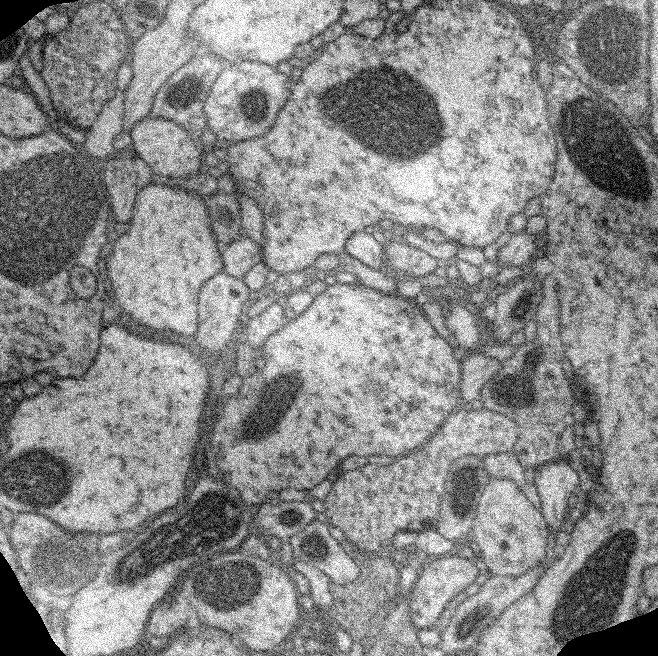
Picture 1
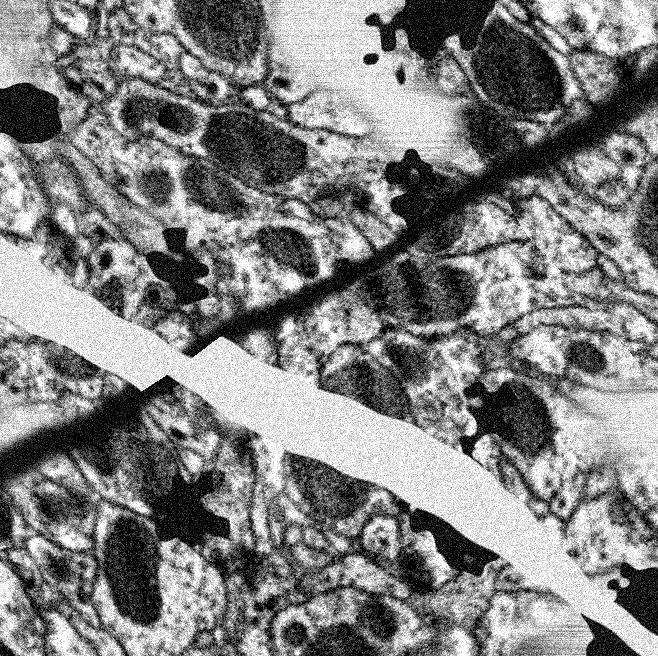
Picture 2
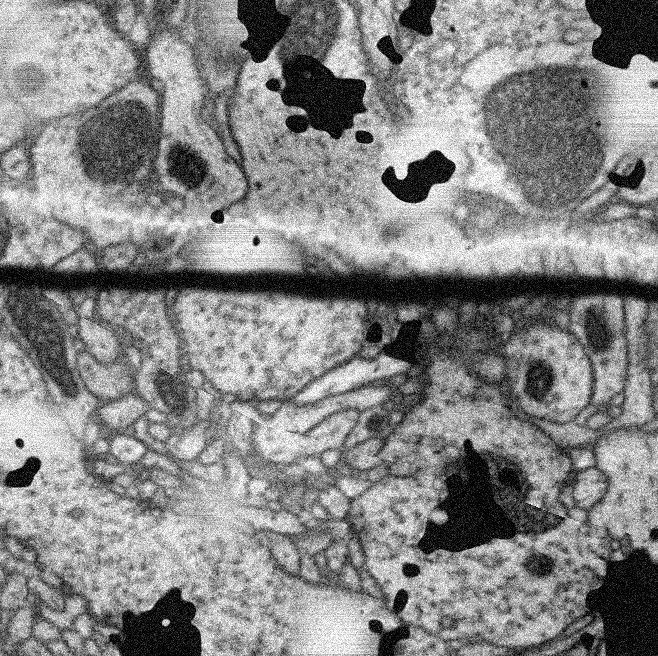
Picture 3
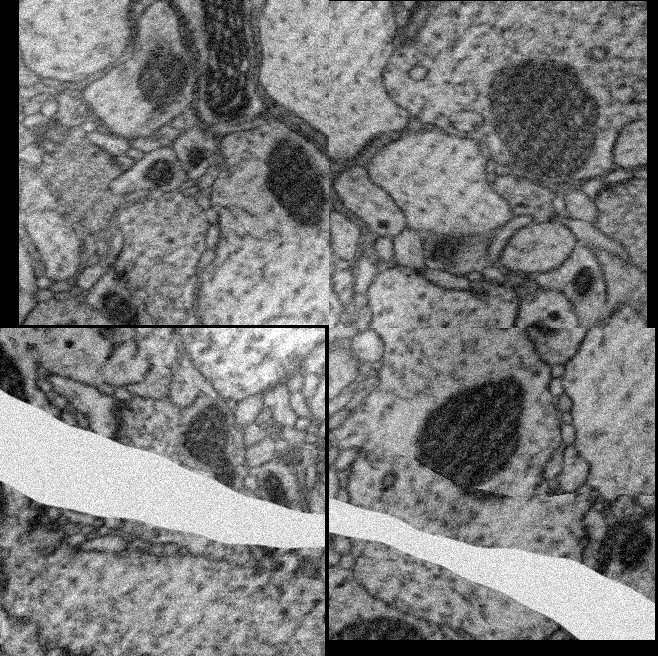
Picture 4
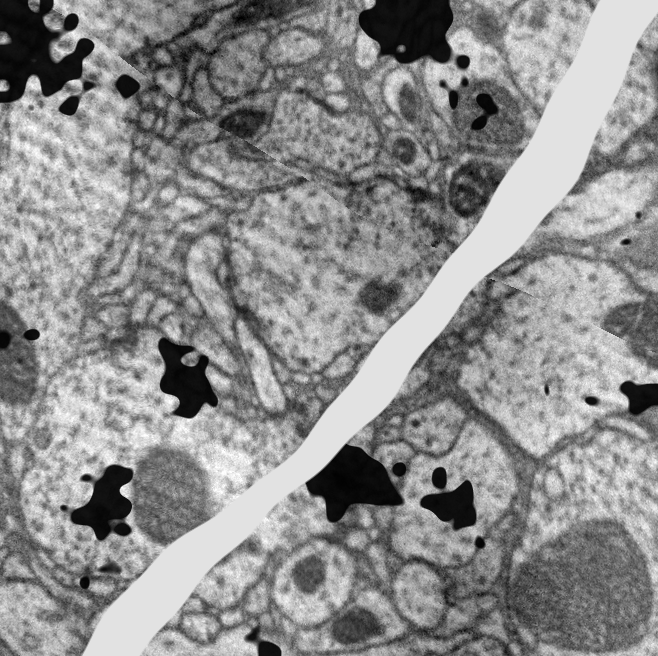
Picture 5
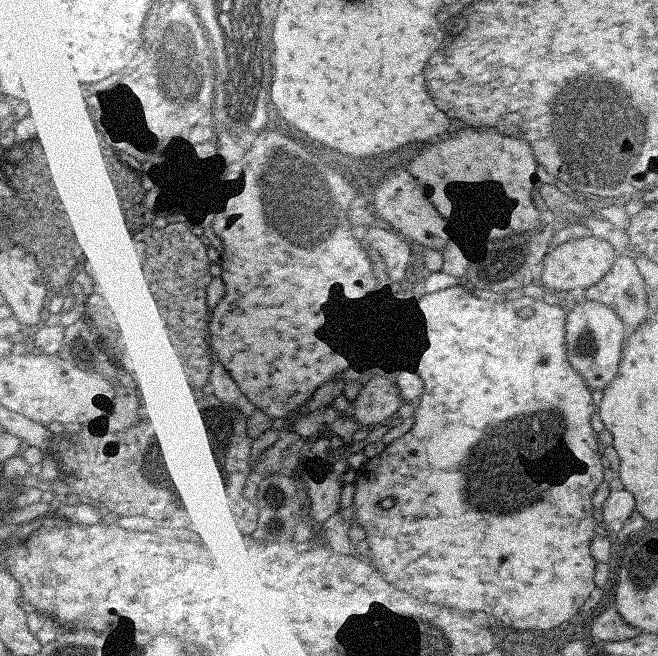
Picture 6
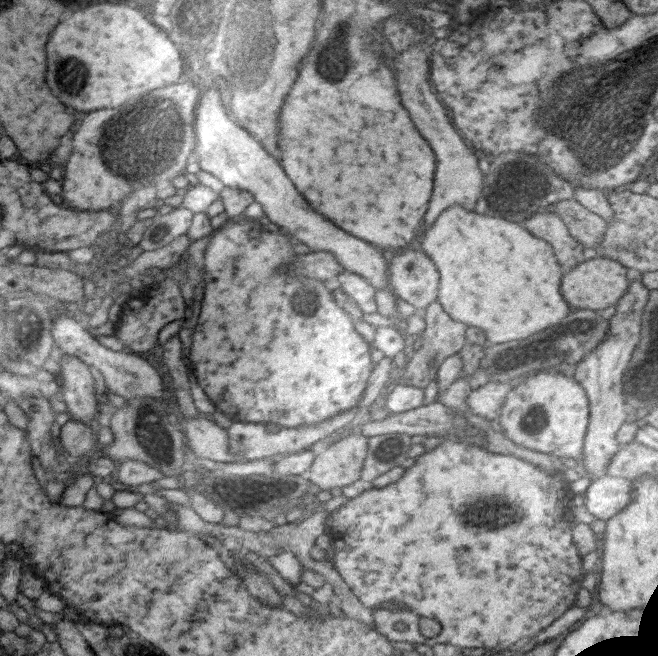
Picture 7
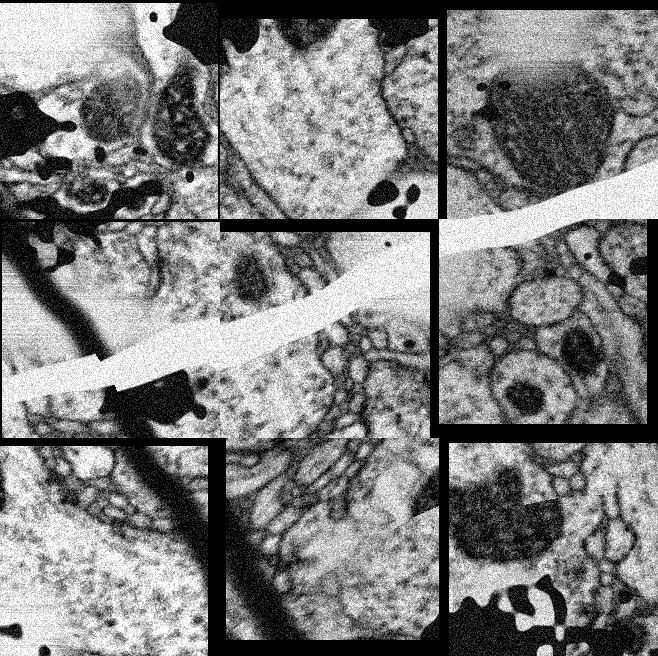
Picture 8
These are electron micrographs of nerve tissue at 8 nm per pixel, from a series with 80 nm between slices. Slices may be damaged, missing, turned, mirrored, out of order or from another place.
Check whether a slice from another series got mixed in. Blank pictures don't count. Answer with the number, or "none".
2

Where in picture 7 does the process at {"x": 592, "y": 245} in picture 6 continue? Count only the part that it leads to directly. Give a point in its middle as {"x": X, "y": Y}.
{"x": 595, "y": 284}

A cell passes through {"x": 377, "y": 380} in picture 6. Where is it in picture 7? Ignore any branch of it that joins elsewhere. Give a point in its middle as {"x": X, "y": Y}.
{"x": 341, "y": 464}

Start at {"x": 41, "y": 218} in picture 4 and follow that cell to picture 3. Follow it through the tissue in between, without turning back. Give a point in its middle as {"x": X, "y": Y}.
{"x": 96, "y": 333}

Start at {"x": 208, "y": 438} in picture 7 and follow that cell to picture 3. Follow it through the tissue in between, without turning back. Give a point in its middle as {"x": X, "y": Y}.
{"x": 279, "y": 441}

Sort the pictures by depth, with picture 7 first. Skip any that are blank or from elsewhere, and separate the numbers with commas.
7, 3, 5, 8, 1, 4, 6

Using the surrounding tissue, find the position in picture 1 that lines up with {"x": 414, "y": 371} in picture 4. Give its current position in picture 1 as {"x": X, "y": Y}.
{"x": 359, "y": 196}

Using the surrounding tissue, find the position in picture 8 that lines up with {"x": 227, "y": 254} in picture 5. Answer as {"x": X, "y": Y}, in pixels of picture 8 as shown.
{"x": 200, "y": 480}

